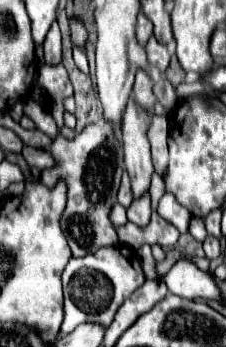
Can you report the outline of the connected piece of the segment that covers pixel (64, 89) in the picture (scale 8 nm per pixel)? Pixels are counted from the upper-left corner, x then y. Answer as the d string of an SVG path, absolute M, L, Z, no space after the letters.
M41 64L39 70L37 70L37 84L41 84L47 94L49 94L51 102L51 115L55 118L57 126L63 128L63 114L65 114L65 108L63 108L63 100L73 96L73 84L69 80L69 74L65 70L63 64L57 64L57 66L49 66L49 64Z

